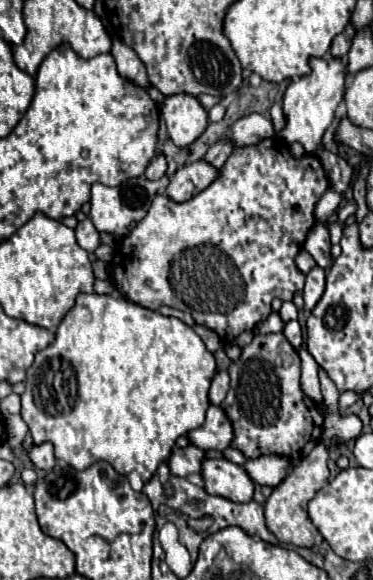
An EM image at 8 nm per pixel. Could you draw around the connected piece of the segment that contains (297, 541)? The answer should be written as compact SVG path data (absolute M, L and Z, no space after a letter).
M319 442L311 454L307 454L299 466L289 472L289 476L285 476L271 492L271 496L265 502L265 520L267 520L267 528L275 534L275 538L281 544L293 544L293 546L313 546L319 540L319 530L311 524L311 520L307 518L307 502L311 500L311 496L315 496L315 492L319 488L323 488L323 484L329 478L329 468L327 468L327 458L329 458L329 450L323 442Z

